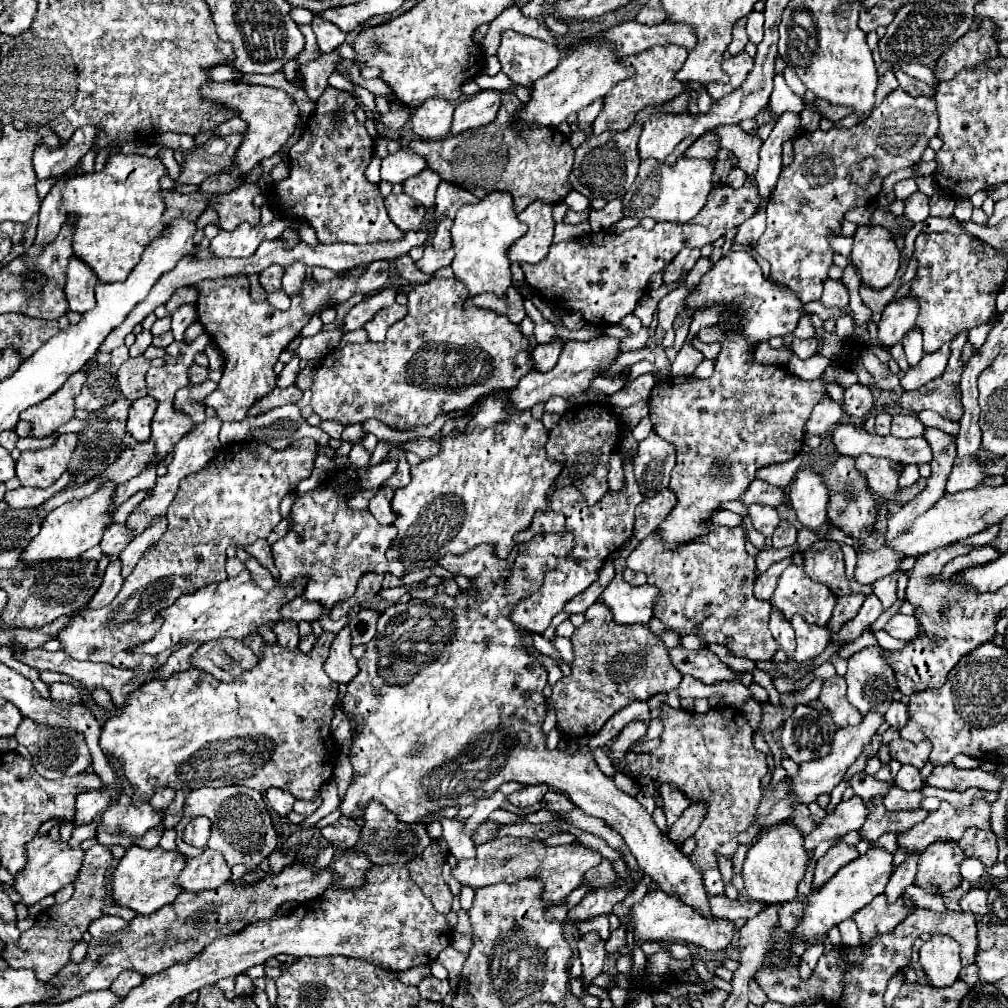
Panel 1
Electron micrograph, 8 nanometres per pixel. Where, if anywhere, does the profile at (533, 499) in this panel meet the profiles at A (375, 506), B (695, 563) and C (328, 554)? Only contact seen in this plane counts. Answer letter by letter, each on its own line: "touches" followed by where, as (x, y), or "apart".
A: touches (391, 507)
B: apart
C: touches (390, 546)

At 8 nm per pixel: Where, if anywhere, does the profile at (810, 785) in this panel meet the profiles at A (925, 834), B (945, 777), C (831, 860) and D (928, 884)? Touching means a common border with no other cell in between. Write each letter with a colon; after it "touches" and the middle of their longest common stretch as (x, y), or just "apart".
A: apart
B: apart
C: apart
D: apart

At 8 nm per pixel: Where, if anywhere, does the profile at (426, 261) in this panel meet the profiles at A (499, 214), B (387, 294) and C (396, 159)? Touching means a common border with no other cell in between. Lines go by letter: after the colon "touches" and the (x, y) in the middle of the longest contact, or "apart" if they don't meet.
A: touches (453, 256)
B: apart
C: apart

